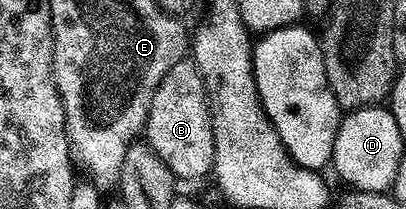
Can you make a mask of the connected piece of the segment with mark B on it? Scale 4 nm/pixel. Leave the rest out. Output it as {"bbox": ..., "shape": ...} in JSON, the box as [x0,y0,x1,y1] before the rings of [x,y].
{"bbox":[144,58,213,180],"shape":[[[186,58],[175,62],[159,82],[151,98],[149,117],[145,120],[144,139],[155,154],[181,180],[197,180],[213,171],[213,117],[209,114],[209,93],[197,65]]]}

